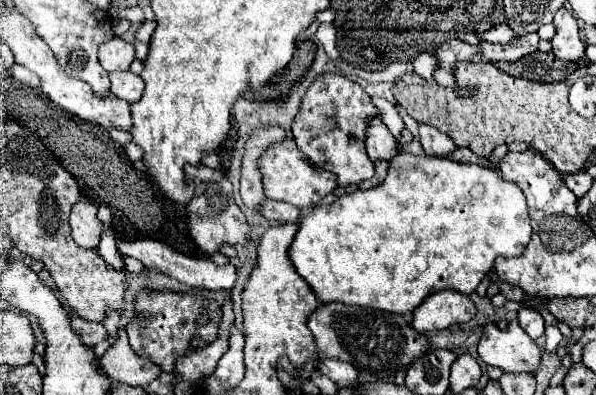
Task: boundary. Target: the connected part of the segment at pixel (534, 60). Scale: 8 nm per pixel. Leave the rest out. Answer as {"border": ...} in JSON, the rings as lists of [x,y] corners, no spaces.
{"border":[[[540,51],[512,63],[498,61],[494,65],[512,77],[522,77],[522,79],[540,81],[540,83],[564,81],[572,71],[578,69],[576,61],[562,61],[554,53],[540,53]]]}

